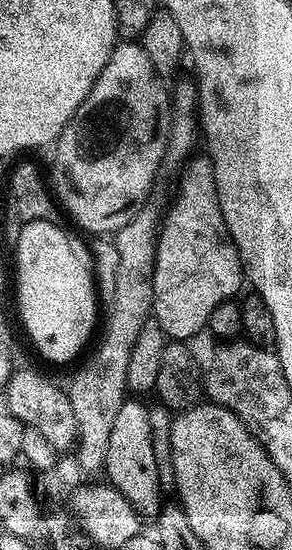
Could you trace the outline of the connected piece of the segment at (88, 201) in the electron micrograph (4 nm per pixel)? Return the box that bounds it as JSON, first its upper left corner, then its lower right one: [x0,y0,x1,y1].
[53,41,173,237]

